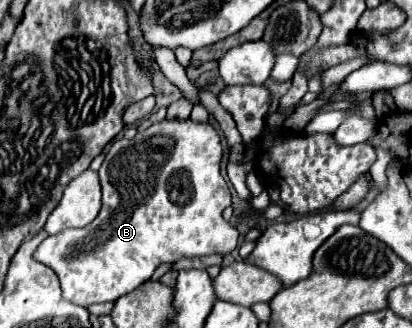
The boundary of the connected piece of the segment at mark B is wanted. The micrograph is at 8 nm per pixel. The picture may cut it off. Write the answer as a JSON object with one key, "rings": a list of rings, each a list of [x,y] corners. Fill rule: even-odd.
{"rings":[[[165,118],[147,130],[137,132],[131,140],[113,140],[99,168],[103,206],[93,224],[47,236],[33,252],[33,258],[57,274],[65,300],[89,306],[97,302],[113,302],[119,296],[129,294],[149,280],[161,262],[177,262],[185,256],[191,258],[215,252],[229,254],[237,246],[239,232],[221,216],[221,212],[231,204],[229,186],[221,176],[221,160],[223,146],[215,128],[193,120]]]}

